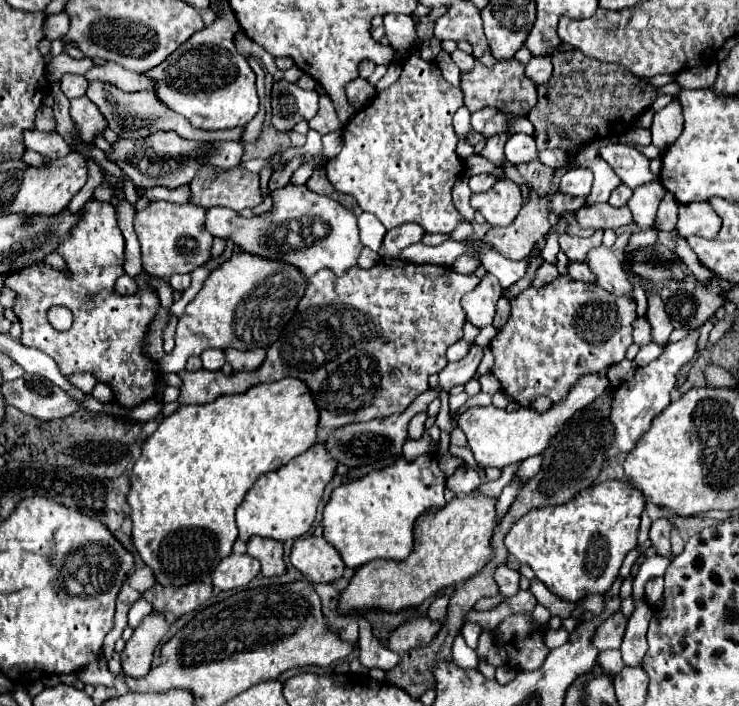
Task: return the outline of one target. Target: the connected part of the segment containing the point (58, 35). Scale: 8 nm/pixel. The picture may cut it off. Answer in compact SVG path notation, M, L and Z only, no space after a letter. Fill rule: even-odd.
M65 12L59 14L47 14L45 22L43 22L43 34L49 42L53 40L61 40L69 30L69 18Z

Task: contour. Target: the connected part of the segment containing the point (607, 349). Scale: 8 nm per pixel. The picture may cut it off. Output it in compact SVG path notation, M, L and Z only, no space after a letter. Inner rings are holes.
M557 276L551 284L539 290L527 288L511 302L511 316L507 324L491 340L491 352L495 356L493 376L501 382L503 392L521 406L527 406L537 396L547 396L553 402L559 402L581 376L599 374L615 362L625 360L627 348L633 344L631 322L635 318L635 304L631 304L631 300L611 296L595 284L575 282L569 276Z

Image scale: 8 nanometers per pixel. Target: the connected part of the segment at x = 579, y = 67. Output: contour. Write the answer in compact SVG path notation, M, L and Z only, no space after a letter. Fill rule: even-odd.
M579 50L557 52L553 56L553 76L547 86L539 88L539 102L529 120L535 126L537 148L563 148L587 144L591 140L611 138L619 132L631 130L637 118L655 100L657 88L645 84L627 68L611 62L599 62L583 56Z

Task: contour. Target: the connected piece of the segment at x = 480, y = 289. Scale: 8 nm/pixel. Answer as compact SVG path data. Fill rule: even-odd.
M487 274L479 282L479 286L461 300L461 306L467 314L467 322L471 322L479 330L493 324L495 304L499 298L501 298L501 284L499 280L495 280L495 276Z

